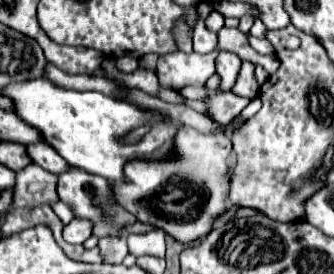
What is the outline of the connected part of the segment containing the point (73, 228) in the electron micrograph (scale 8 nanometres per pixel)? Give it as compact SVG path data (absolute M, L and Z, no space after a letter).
M72 220L70 224L64 226L64 240L70 244L83 244L92 236L92 226L90 220Z

